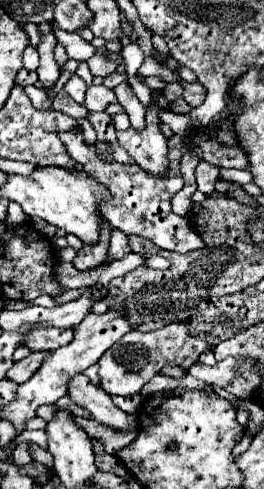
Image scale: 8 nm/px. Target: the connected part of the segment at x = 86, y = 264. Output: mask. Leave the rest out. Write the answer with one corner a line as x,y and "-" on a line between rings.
103,220
103,236
99,238
99,244
95,246
83,246
81,252
77,252
77,258
73,260
73,266
77,270
91,270
103,264
103,260
107,258
107,250
109,250
109,232
111,232
111,224
107,224
107,220

